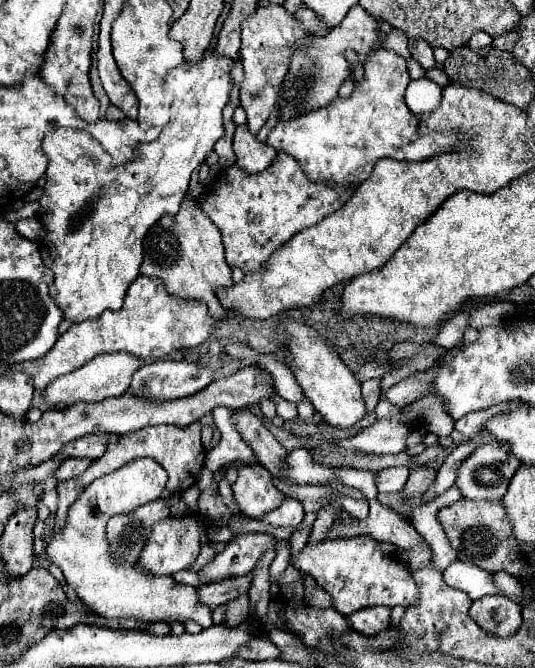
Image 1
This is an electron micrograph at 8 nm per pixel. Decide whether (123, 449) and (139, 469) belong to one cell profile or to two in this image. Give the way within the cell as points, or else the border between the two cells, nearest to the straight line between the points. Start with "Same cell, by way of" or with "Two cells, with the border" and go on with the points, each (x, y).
Two cells, with the border (108, 474), (112, 474), (112, 472), (118, 471), (122, 466), (142, 458), (151, 458), (159, 462), (160, 466), (167, 473)

